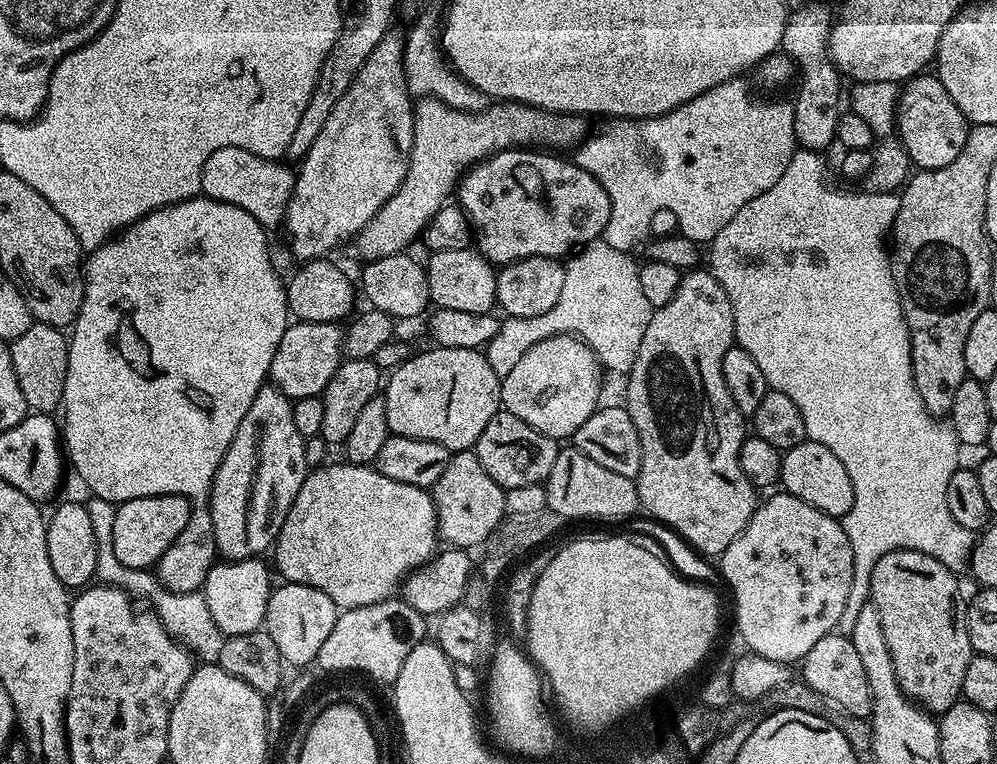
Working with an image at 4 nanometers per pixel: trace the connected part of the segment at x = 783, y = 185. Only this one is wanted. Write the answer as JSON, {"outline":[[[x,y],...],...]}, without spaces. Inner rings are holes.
{"outline":[[[797,150],[782,178],[766,190],[766,194],[758,194],[754,202],[746,202],[722,230],[710,241],[712,248],[712,264],[717,282],[726,290],[726,298],[730,298],[730,306],[734,310],[735,343],[762,369],[766,374],[766,382],[773,392],[786,394],[786,398],[794,398],[794,406],[798,406],[798,414],[802,414],[802,422],[806,426],[807,439],[818,442],[818,446],[826,446],[846,466],[846,474],[850,474],[850,482],[854,486],[854,506],[844,517],[842,523],[846,538],[850,538],[850,550],[854,550],[854,578],[850,582],[850,598],[846,598],[848,612],[855,614],[869,599],[871,586],[871,571],[875,563],[884,554],[896,549],[920,551],[922,554],[936,558],[949,571],[959,573],[959,568],[967,569],[972,558],[974,534],[966,530],[966,526],[958,526],[950,514],[950,506],[946,506],[946,486],[950,486],[950,478],[957,468],[961,467],[960,451],[962,445],[956,437],[956,431],[951,423],[931,416],[922,402],[916,389],[912,373],[912,344],[911,334],[904,321],[904,307],[900,304],[900,292],[896,289],[894,265],[890,255],[890,233],[892,224],[898,214],[900,205],[899,195],[895,192],[835,192],[828,185],[828,168],[824,165],[825,157],[819,152]]]}

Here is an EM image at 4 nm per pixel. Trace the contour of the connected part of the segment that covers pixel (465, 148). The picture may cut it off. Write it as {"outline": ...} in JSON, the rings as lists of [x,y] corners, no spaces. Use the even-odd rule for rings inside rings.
{"outline":[[[431,98],[421,99],[415,105],[412,113],[414,118],[412,154],[408,162],[406,178],[398,186],[395,194],[381,206],[378,214],[374,214],[374,218],[370,218],[370,222],[366,222],[366,226],[354,237],[356,252],[361,256],[361,261],[367,262],[387,256],[398,256],[408,250],[415,240],[417,243],[430,218],[434,214],[438,214],[438,210],[443,204],[447,204],[453,199],[460,177],[477,160],[485,160],[487,156],[493,156],[496,152],[504,152],[508,148],[521,146],[547,146],[552,150],[564,150],[560,148],[568,147],[571,149],[573,146],[579,145],[589,131],[589,121],[582,116],[565,116],[559,112],[546,112],[515,102],[496,102],[493,105],[493,108],[485,107],[478,112],[459,112],[446,106],[441,100]]]}

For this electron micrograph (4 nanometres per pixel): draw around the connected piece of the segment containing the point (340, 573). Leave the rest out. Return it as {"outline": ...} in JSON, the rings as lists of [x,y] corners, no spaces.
{"outline":[[[328,464],[325,468],[309,471],[302,482],[302,490],[298,490],[298,498],[294,498],[294,506],[290,506],[290,514],[286,514],[286,522],[282,522],[282,530],[276,535],[274,553],[276,552],[276,568],[280,571],[279,579],[289,584],[310,586],[314,590],[322,590],[326,598],[336,604],[337,609],[347,610],[358,606],[370,606],[383,600],[391,600],[401,591],[404,578],[409,572],[429,563],[438,552],[438,521],[436,519],[436,503],[432,500],[429,489],[418,486],[406,486],[406,482],[394,482],[394,478],[386,478],[376,471],[375,467],[362,464]]]}

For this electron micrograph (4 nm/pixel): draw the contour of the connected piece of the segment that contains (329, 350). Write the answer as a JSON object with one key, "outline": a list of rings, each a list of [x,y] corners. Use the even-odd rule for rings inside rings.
{"outline":[[[305,320],[289,323],[282,342],[278,342],[278,350],[274,350],[274,362],[270,362],[268,371],[275,388],[293,402],[323,394],[330,378],[340,369],[344,356],[344,332],[340,327],[339,323]]]}

